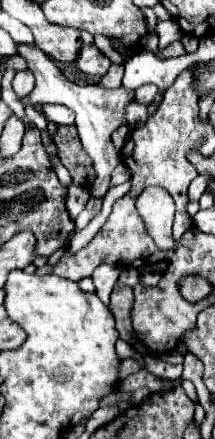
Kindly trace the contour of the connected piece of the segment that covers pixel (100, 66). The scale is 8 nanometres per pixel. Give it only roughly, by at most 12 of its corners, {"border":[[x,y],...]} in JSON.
{"border":[[84,44],[72,62],[82,74],[104,76],[110,58]]}

